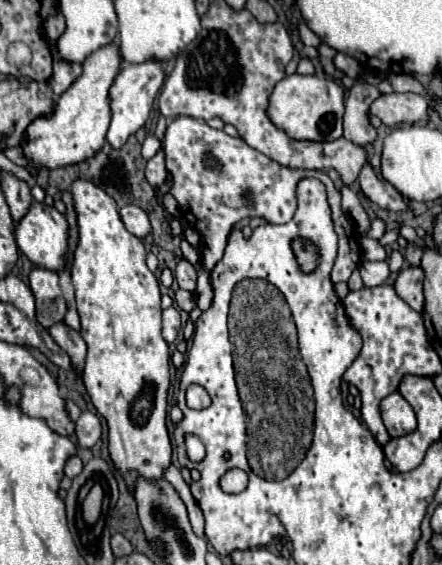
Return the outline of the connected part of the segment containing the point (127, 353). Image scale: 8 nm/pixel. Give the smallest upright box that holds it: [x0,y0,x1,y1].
[70,180,172,490]

